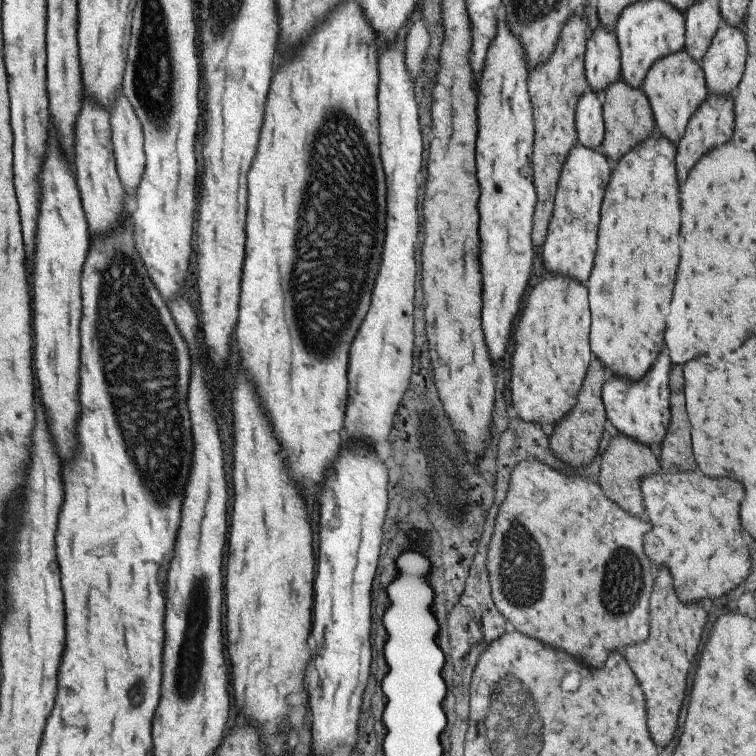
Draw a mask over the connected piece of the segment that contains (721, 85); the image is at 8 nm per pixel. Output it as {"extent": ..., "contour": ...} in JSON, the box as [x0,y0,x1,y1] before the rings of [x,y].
{"extent":[699,26,747,96],"contour":[[[718,26],[699,65],[709,95],[727,96],[741,80],[747,45],[738,26]]]}

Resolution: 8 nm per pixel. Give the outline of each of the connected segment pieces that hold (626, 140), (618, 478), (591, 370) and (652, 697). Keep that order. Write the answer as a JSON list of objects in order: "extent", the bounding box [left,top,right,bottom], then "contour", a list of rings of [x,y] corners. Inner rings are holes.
[{"extent":[599,78,655,162],"contour":[[[621,78],[613,81],[600,95],[604,137],[599,150],[611,162],[617,162],[623,154],[627,154],[636,145],[651,136],[655,128],[654,118],[646,96],[641,88],[632,89]]]},{"extent":[597,434,659,516],"contour":[[[618,434],[611,437],[608,446],[602,454],[597,482],[603,488],[603,494],[611,502],[615,502],[625,512],[641,516],[643,514],[643,504],[641,504],[641,494],[639,494],[640,480],[645,475],[653,474],[657,471],[659,471],[659,466],[656,451]]]},{"extent":[548,358,611,466],"contour":[[[595,358],[591,360],[581,392],[578,392],[575,404],[571,410],[565,414],[563,420],[559,421],[552,428],[552,433],[548,438],[549,450],[558,457],[561,462],[565,462],[567,466],[587,466],[595,454],[597,454],[597,446],[601,434],[603,434],[603,426],[605,426],[604,406],[602,405],[601,386],[605,380],[611,378],[611,372],[607,372]]]},{"extent":[623,568,705,746],"contour":[[[659,568],[649,600],[647,638],[642,643],[623,650],[625,660],[635,674],[639,688],[643,690],[647,728],[653,744],[657,746],[667,746],[677,728],[677,716],[687,688],[687,674],[691,664],[695,662],[703,626],[705,610],[701,608],[701,604],[681,604],[673,594],[669,572],[665,568]]]}]

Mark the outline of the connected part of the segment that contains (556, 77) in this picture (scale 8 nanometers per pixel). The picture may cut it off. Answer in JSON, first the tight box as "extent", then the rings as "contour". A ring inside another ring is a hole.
{"extent":[527,13,589,248],"contour":[[[580,13],[569,17],[560,30],[555,50],[551,56],[529,71],[527,90],[532,106],[534,128],[532,150],[532,185],[536,192],[532,227],[532,243],[539,248],[547,236],[547,225],[552,213],[557,181],[568,152],[577,144],[574,125],[575,107],[579,97],[589,90],[584,75],[584,50],[588,35],[584,16]]]}

